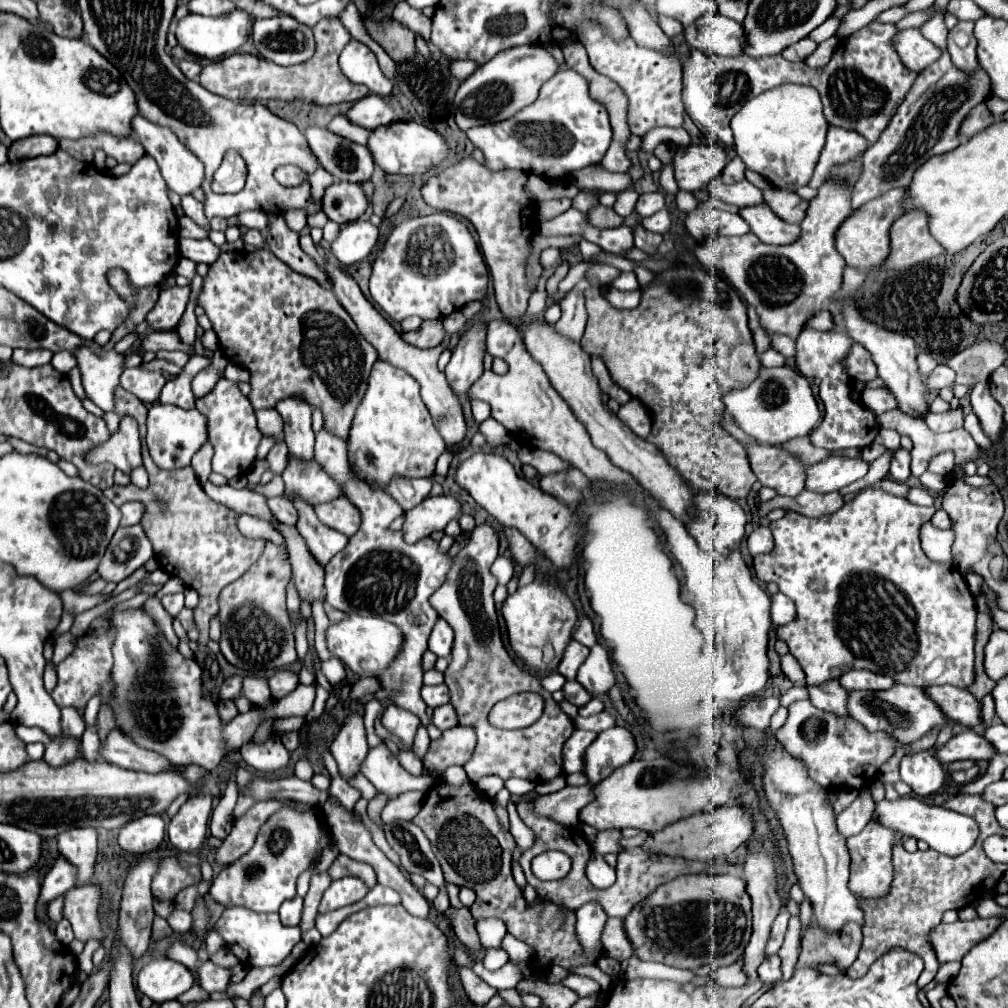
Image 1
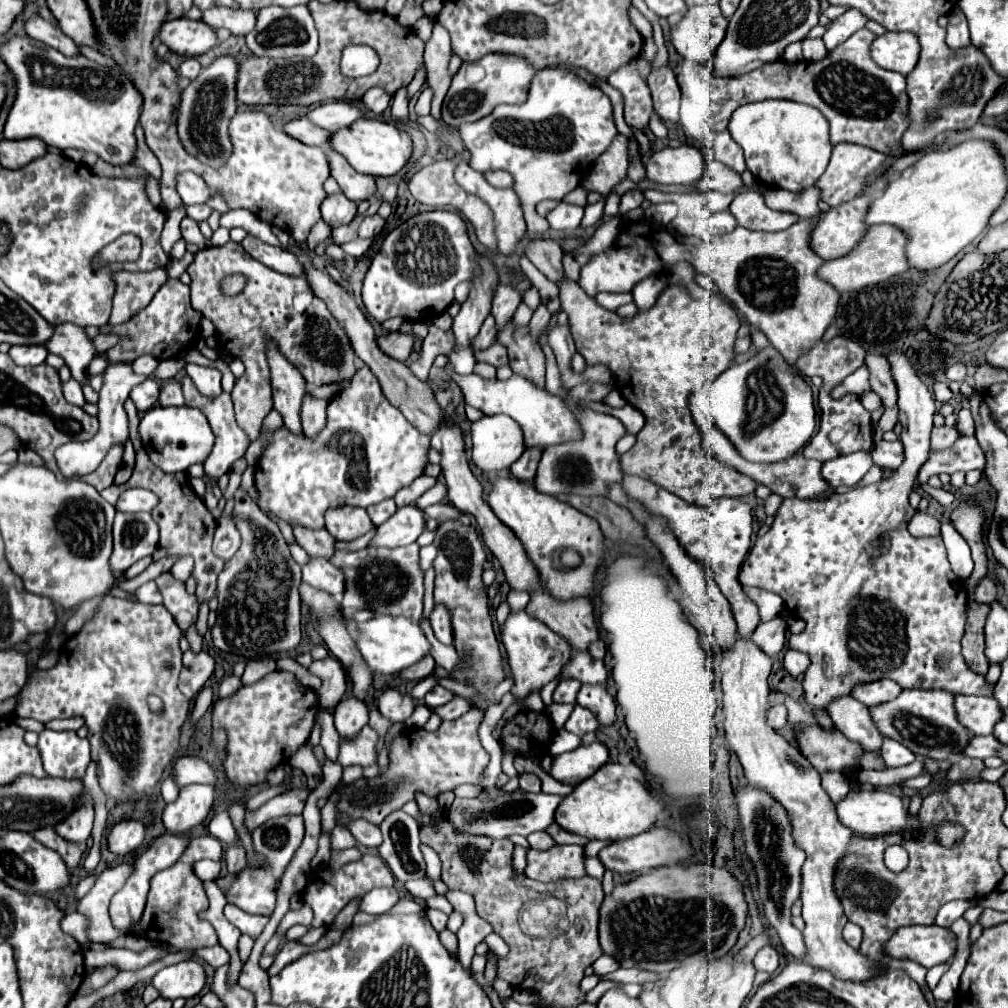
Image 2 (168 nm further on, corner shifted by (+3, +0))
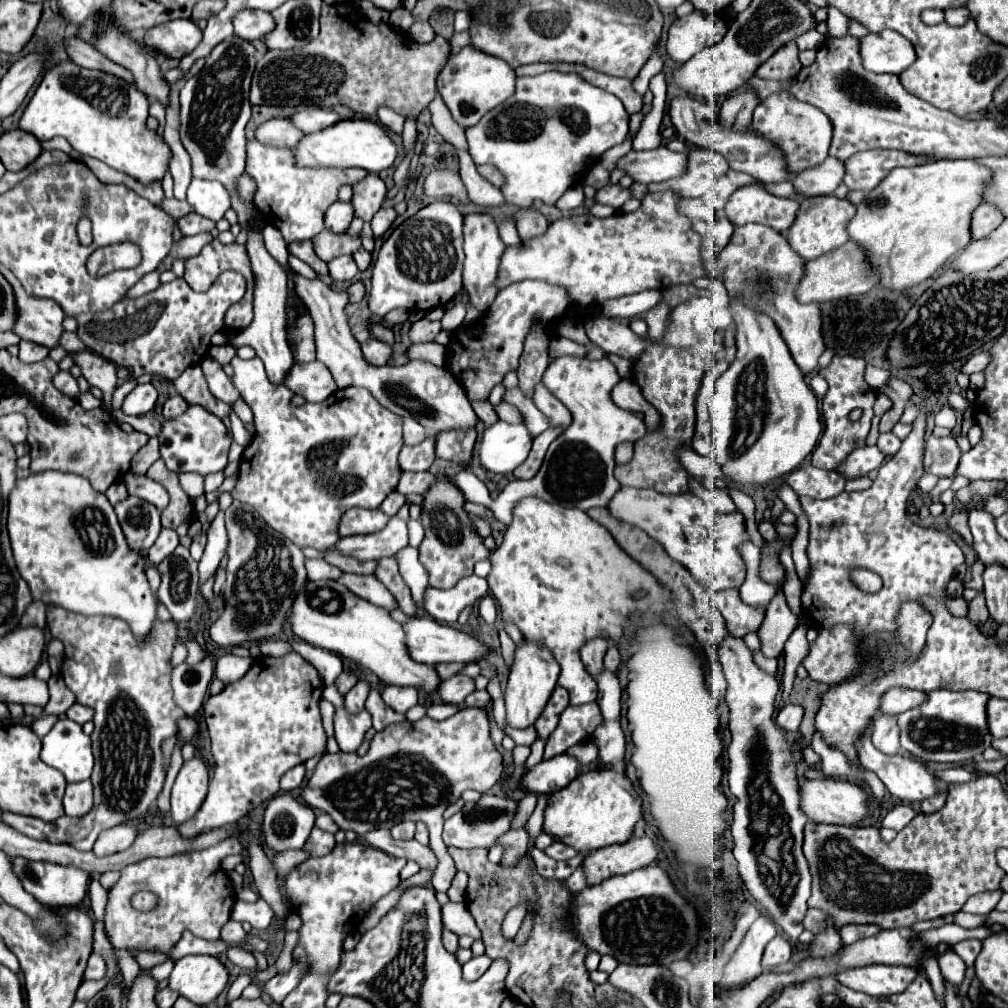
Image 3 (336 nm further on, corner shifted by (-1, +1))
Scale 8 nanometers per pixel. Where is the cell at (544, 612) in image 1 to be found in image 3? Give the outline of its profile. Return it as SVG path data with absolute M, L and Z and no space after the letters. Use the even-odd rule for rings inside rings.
M525 643L517 647L515 651L515 663L509 673L509 683L505 689L505 709L507 709L507 725L513 729L525 729L531 727L539 715L543 713L549 695L553 693L559 677L559 667L553 655L545 651L543 647L537 647L533 643Z

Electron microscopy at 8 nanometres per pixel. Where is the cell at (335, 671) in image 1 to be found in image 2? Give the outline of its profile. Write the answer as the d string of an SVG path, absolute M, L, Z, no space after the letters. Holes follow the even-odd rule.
M327 656L323 660L315 660L309 666L309 672L321 678L321 688L317 690L319 704L325 708L337 706L345 694L347 680L341 662L335 656Z

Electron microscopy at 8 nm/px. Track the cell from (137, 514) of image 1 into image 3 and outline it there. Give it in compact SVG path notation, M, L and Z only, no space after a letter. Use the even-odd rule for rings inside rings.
M127 473L123 477L129 495L137 495L149 503L155 503L155 507L161 511L167 507L169 503L169 495L165 491L165 487L153 479L149 479L147 475L135 475L135 473Z

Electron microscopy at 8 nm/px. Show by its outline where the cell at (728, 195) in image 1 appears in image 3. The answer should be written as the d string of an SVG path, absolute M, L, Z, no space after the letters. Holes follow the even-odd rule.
M691 149L687 153L687 169L683 175L661 181L661 183L649 183L649 191L667 191L673 189L683 197L701 197L711 185L713 179L721 177L729 165L717 151L705 151L705 149Z

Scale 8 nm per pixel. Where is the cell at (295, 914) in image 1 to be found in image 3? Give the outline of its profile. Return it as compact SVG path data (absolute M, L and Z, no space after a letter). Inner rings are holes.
M241 975L239 976L232 985L228 987L227 992L227 1002L231 1002L241 996L241 993L252 982L252 979L249 975Z

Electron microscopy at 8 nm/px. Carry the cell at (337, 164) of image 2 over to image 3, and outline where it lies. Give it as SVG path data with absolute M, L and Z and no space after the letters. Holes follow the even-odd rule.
M369 175L365 181L357 183L353 187L353 209L355 209L355 217L363 219L363 221L371 221L373 215L381 209L385 195L387 195L387 187L385 183L377 177L377 175Z

